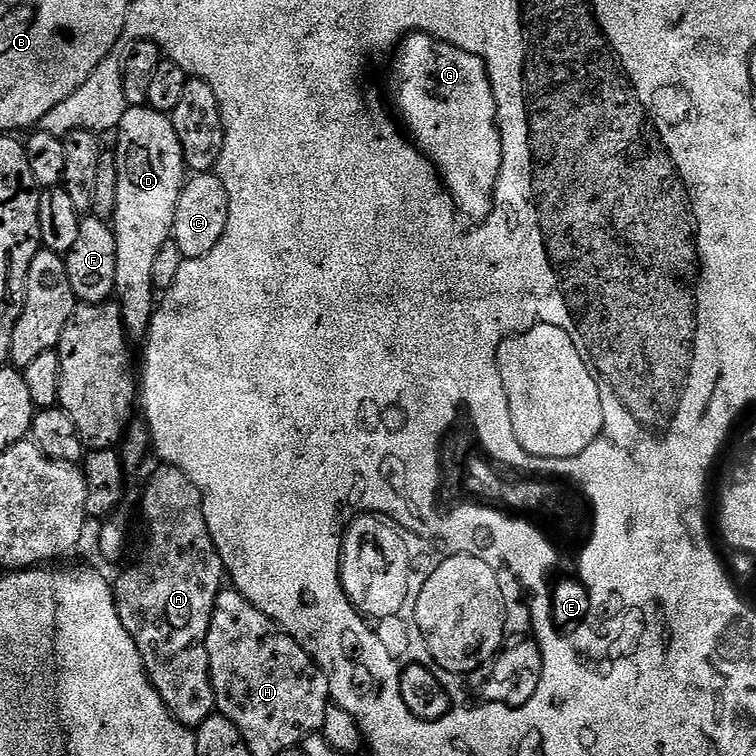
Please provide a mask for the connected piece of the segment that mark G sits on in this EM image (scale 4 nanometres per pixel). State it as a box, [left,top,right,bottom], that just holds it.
[388,32,502,221]

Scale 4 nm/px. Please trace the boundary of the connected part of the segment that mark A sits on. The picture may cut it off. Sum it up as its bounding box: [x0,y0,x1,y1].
[114,462,226,730]

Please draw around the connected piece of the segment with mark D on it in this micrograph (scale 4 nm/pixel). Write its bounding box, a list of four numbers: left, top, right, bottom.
[114,106,186,337]

